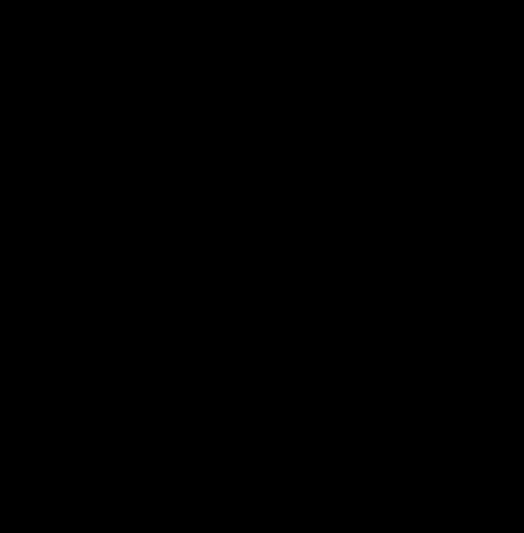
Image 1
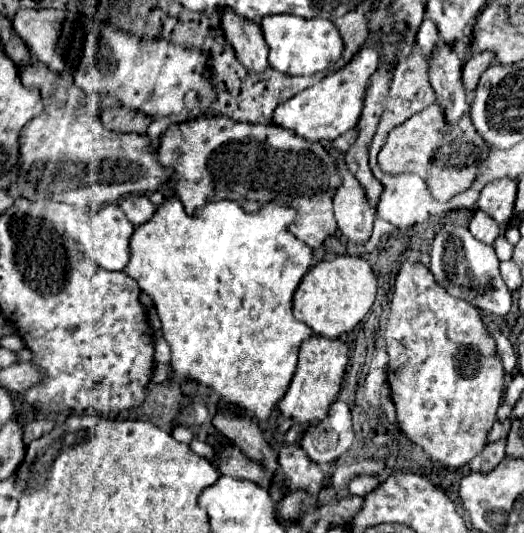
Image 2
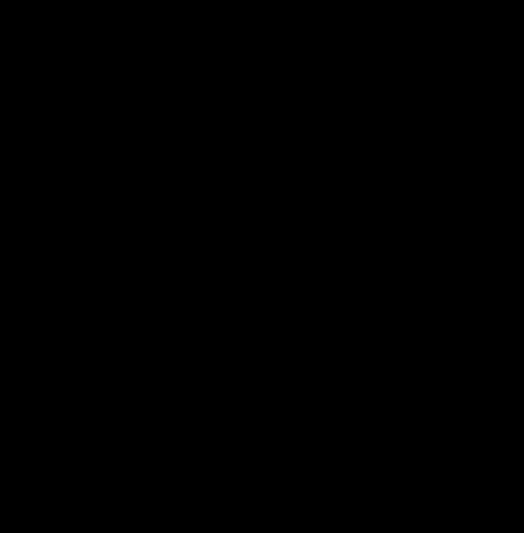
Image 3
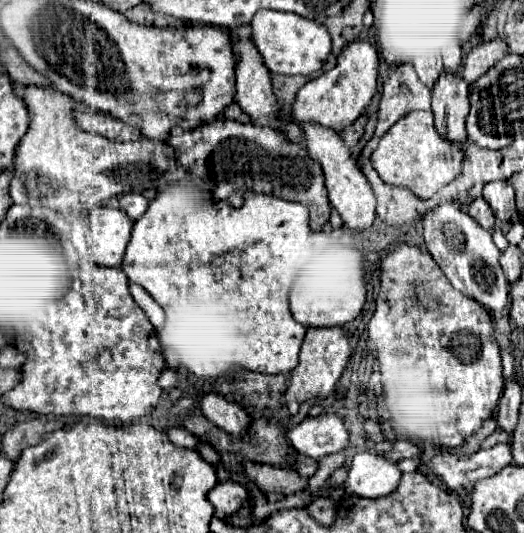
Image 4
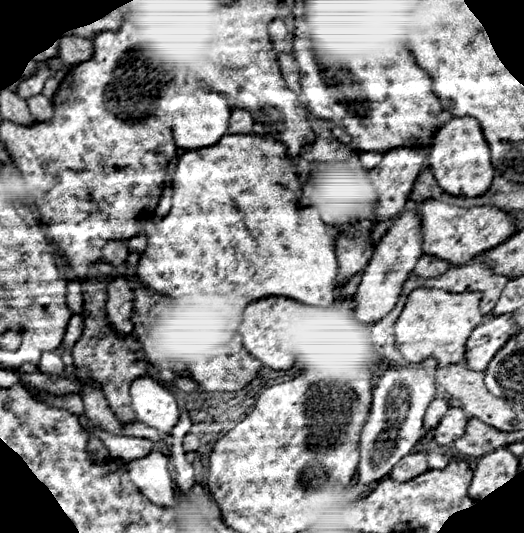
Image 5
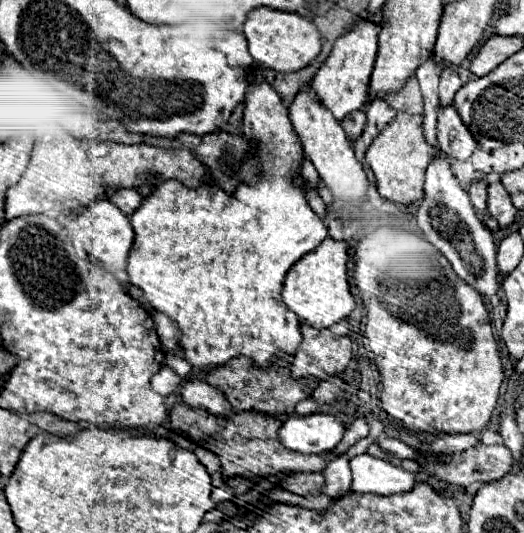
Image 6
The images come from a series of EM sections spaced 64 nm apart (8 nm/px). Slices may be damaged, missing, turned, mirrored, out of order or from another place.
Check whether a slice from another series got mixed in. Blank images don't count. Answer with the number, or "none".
none

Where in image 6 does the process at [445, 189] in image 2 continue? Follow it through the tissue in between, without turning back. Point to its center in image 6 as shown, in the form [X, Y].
[399, 157]

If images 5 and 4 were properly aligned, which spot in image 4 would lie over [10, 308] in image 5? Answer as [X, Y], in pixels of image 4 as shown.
[155, 498]

